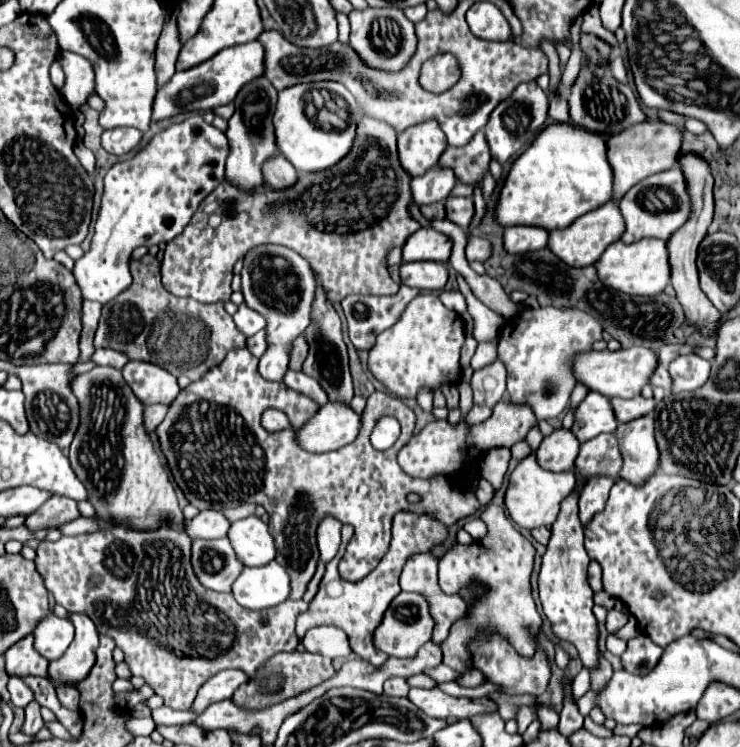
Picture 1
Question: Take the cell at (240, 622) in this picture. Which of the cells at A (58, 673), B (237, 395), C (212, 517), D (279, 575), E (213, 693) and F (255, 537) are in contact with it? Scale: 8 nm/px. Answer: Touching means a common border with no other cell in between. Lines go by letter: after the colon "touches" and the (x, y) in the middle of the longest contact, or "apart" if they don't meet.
A: touches (89, 618)
B: touches (295, 599)
C: touches (186, 533)
D: touches (252, 608)
E: touches (215, 675)
F: apart

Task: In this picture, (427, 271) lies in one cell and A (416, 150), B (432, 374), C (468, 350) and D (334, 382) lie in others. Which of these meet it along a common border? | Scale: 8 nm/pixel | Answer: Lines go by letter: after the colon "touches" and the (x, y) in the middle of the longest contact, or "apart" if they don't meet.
A: apart
B: touches (428, 291)
C: apart
D: apart

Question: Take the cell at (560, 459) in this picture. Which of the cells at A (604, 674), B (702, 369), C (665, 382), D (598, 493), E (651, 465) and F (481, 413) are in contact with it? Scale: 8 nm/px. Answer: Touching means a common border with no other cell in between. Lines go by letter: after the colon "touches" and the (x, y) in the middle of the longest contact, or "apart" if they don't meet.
A: apart
B: apart
C: apart
D: apart
E: apart
F: apart

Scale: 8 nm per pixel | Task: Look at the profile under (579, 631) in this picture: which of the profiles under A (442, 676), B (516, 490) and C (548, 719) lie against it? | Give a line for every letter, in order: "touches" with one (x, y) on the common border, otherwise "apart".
A: apart
B: touches (559, 508)
C: apart

